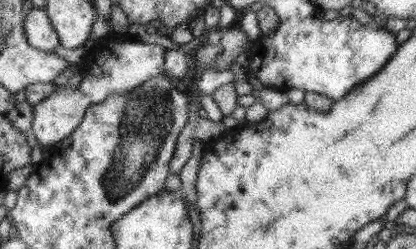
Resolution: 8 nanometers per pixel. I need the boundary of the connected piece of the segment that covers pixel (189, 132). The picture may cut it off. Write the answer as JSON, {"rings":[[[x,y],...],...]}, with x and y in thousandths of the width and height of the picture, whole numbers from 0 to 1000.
{"rings":[[[466,418],[454,422],[452,498],[433,530],[425,554],[421,606],[406,659],[409,699],[433,699],[433,683],[447,659],[462,618],[462,594],[469,570],[490,562],[519,562],[546,530],[534,490],[507,486],[476,462],[478,434]]]}

